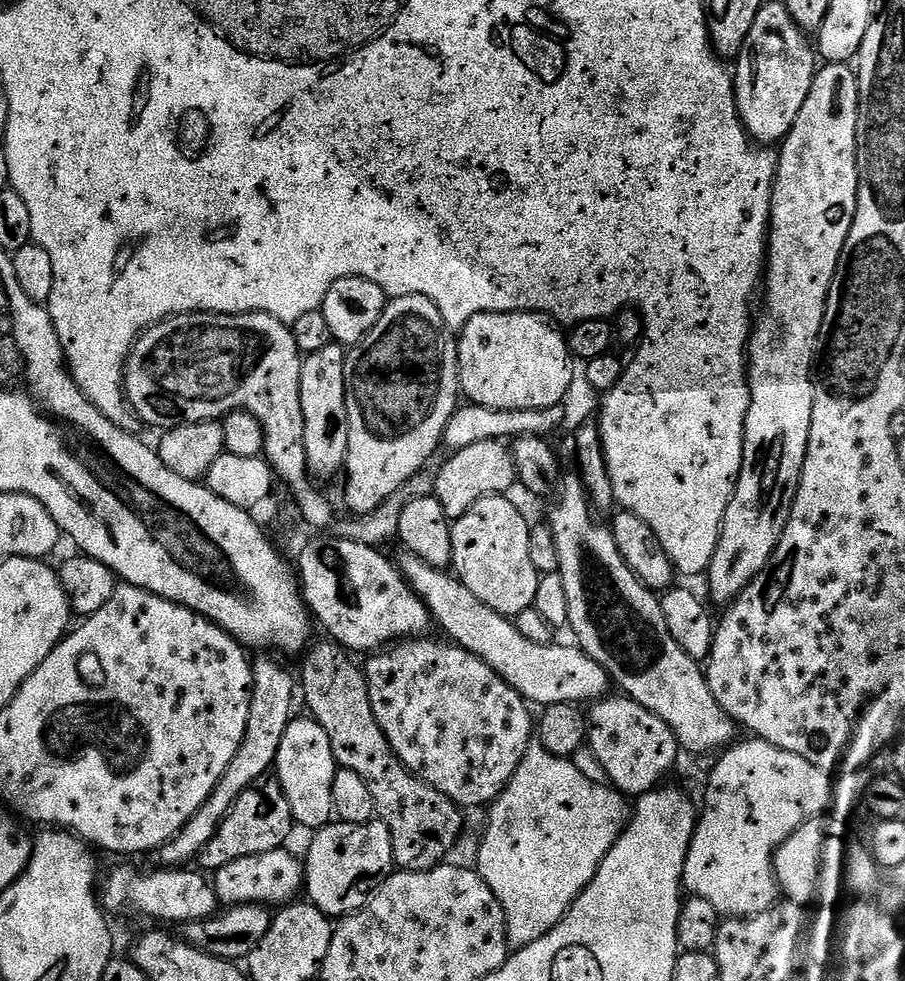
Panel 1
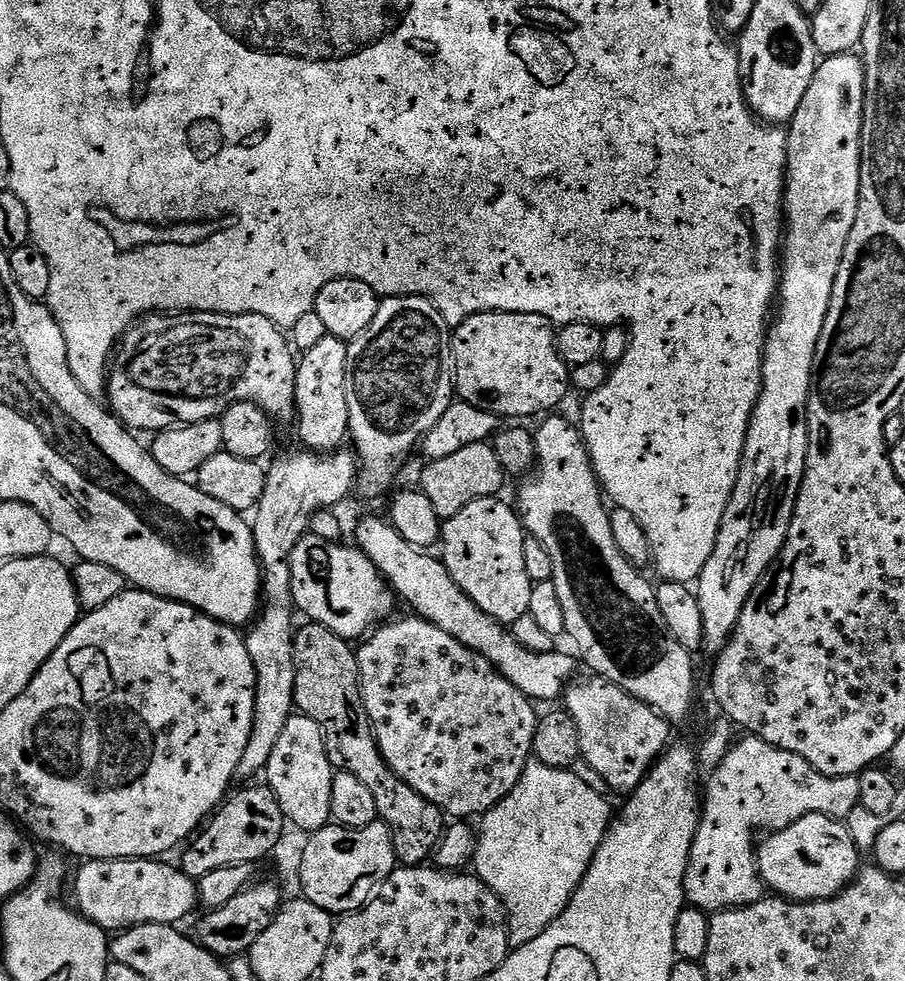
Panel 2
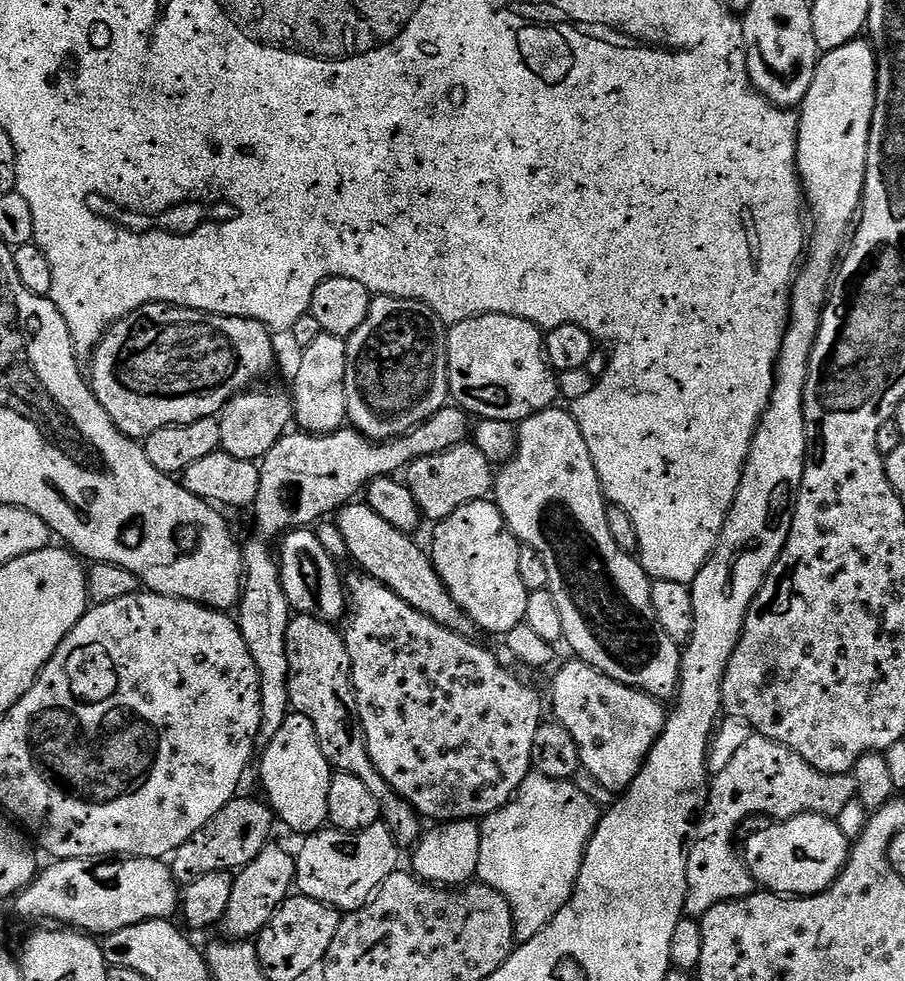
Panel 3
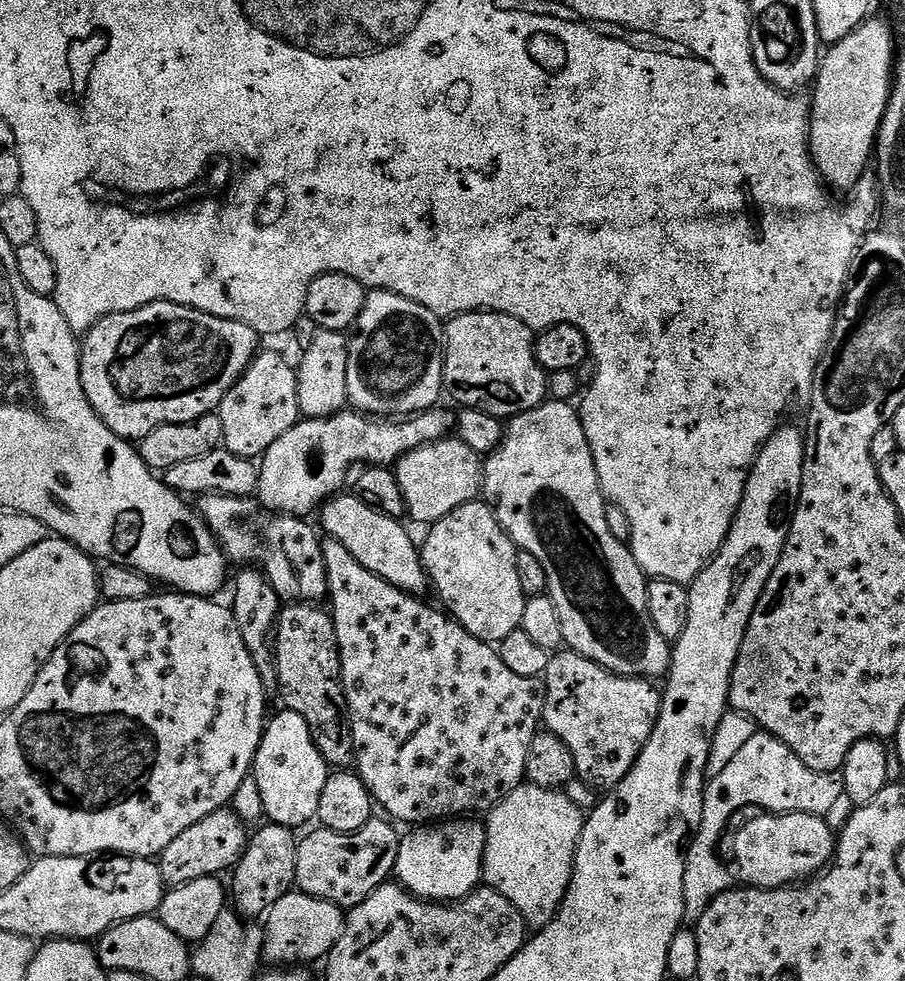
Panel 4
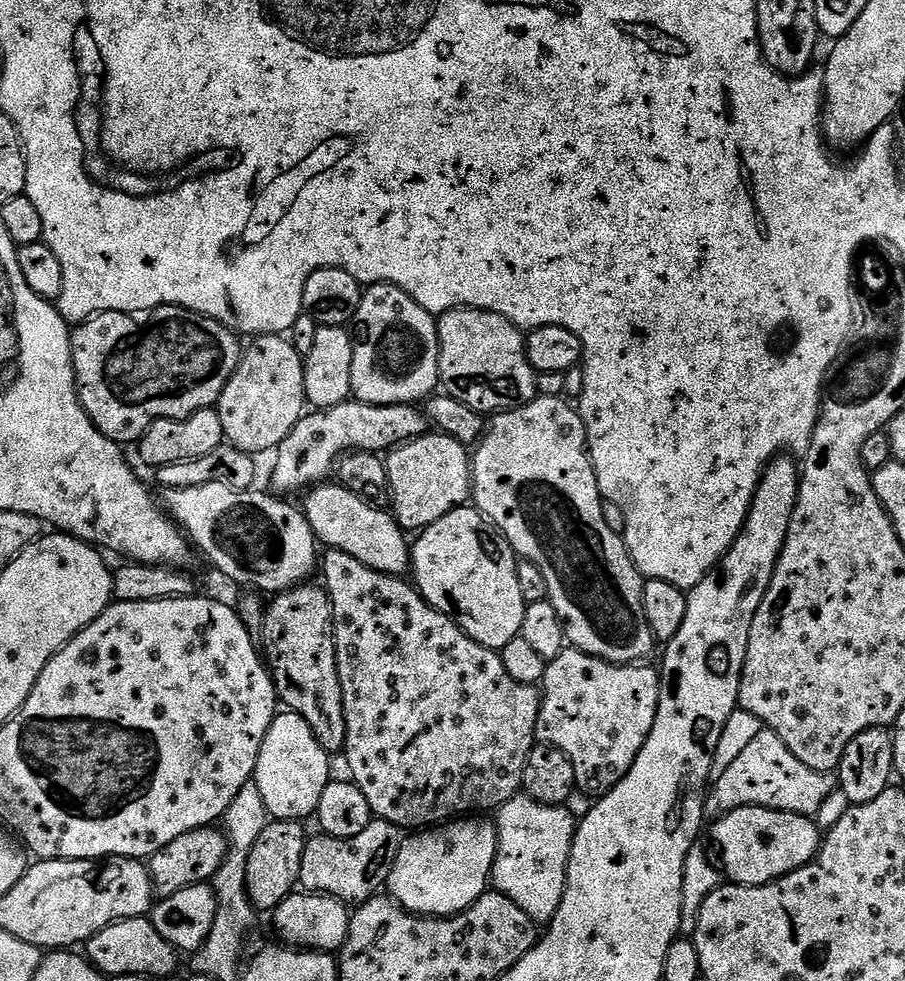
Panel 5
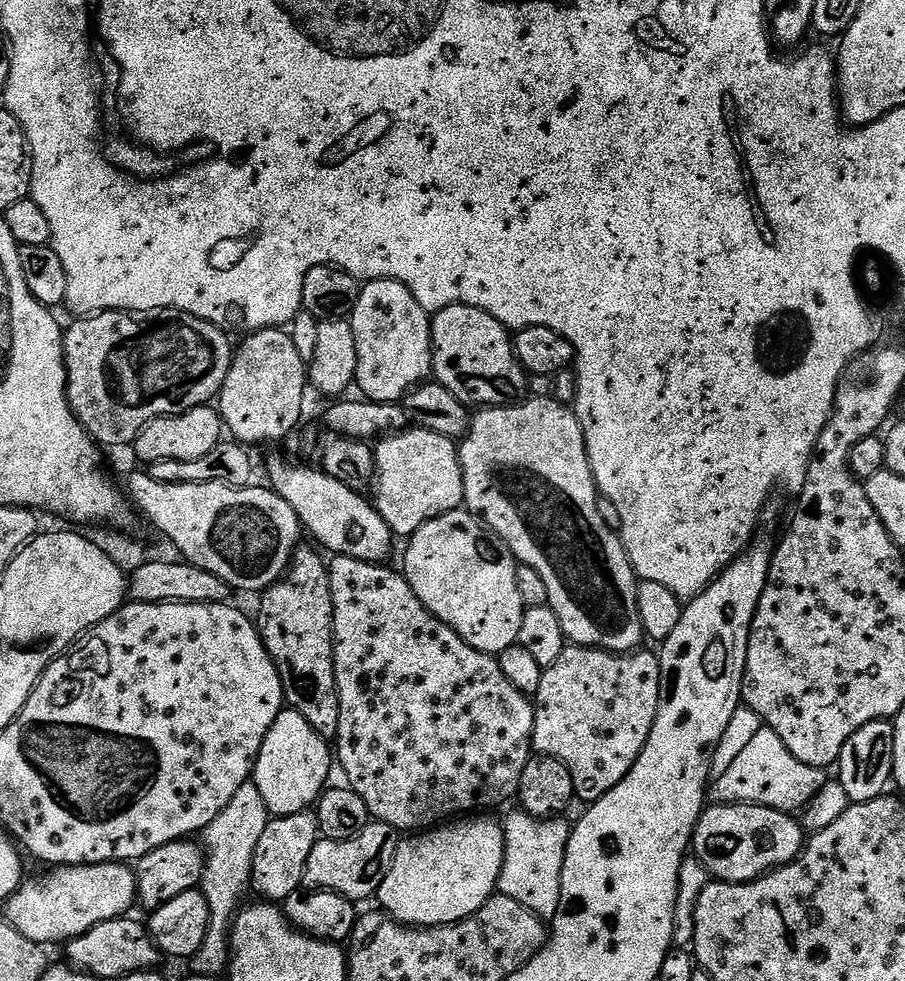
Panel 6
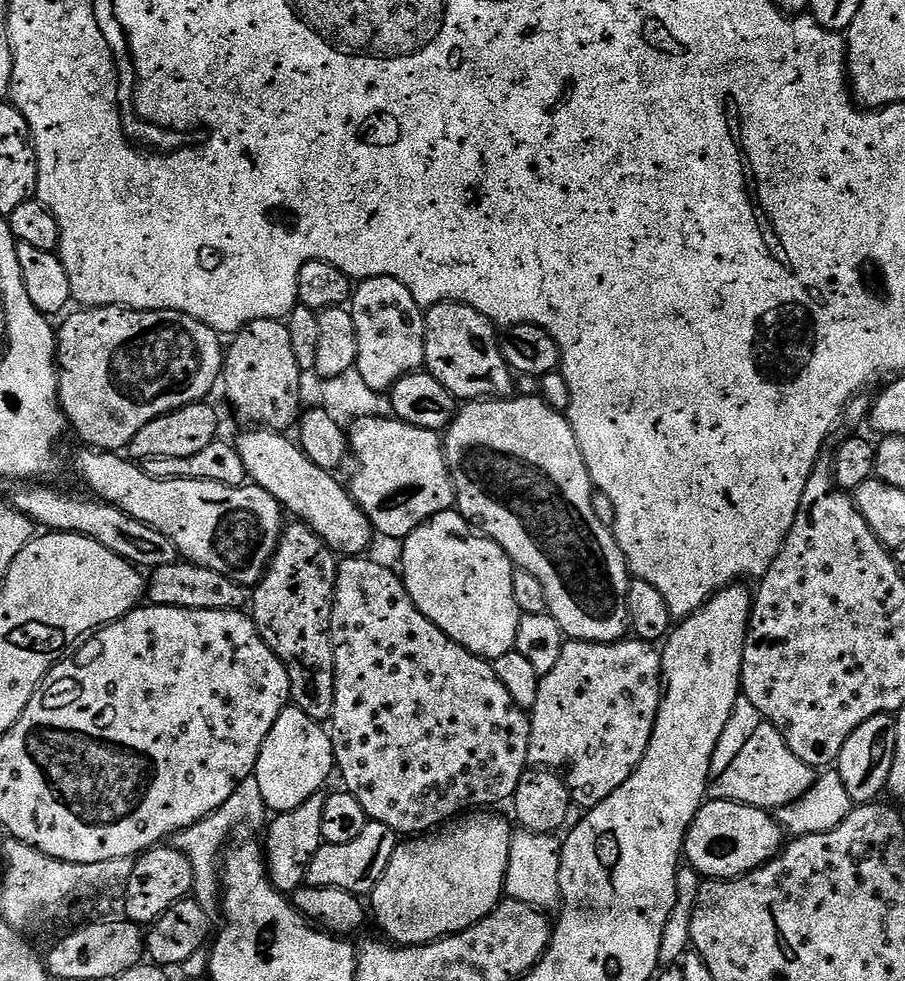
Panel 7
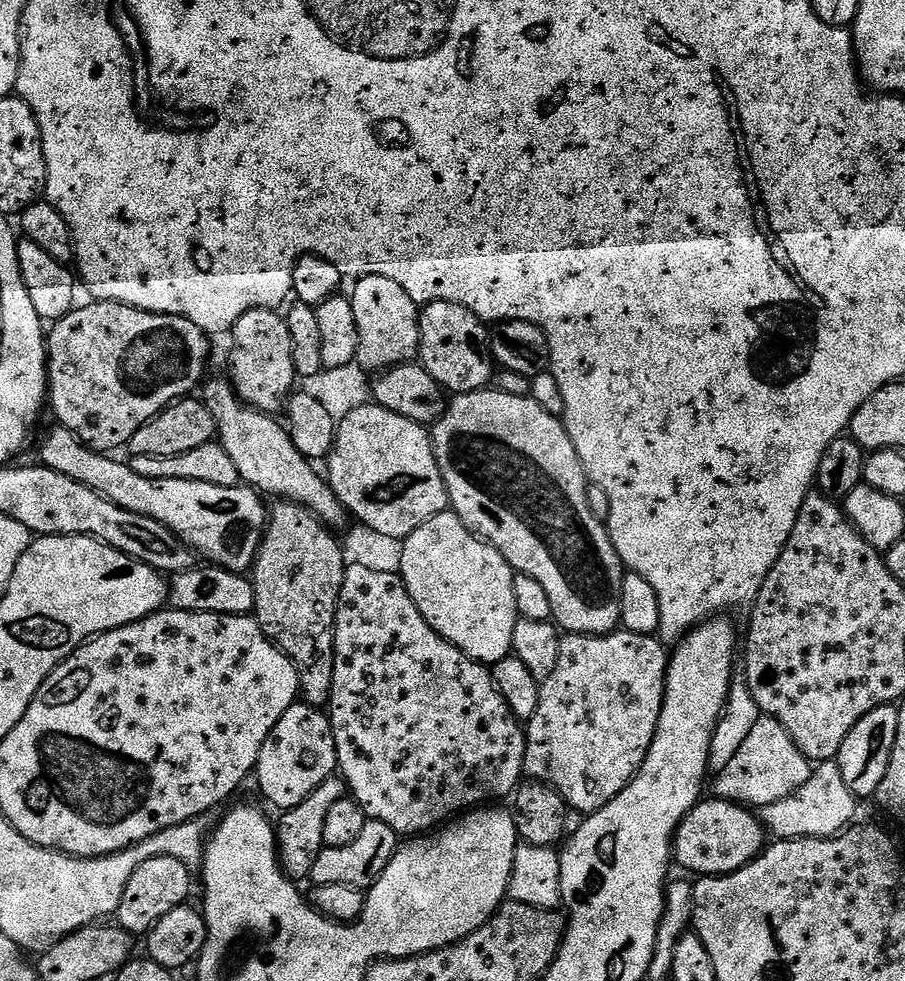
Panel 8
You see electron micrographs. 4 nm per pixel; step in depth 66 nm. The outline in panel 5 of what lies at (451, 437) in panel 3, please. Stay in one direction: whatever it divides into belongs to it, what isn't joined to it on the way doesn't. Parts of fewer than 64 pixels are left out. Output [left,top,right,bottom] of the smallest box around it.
[272,398,430,493]

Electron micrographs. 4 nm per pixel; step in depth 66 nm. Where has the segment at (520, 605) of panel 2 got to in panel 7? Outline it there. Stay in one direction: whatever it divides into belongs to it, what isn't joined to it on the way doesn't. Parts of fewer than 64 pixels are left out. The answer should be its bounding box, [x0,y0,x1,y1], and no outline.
[399,510,522,662]

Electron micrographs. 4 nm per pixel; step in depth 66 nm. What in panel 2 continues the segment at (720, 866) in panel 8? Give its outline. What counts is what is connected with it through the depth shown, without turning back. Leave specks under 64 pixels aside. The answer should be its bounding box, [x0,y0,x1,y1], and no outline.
[755,814,862,902]

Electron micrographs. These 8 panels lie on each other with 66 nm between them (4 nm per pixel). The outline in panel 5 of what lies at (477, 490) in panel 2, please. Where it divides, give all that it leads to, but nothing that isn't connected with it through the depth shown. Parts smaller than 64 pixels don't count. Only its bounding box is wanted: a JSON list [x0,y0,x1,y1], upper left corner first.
[387,434,472,534]

